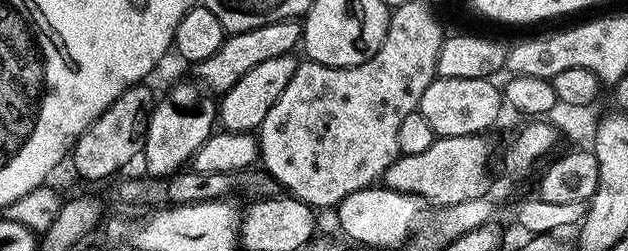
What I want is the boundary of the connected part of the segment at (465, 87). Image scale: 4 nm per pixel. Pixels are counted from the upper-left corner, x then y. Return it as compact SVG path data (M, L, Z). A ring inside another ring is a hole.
M438 76L424 90L424 98L420 98L418 111L428 118L428 126L432 126L435 137L476 135L485 133L498 120L504 111L503 89L490 78L446 78Z

